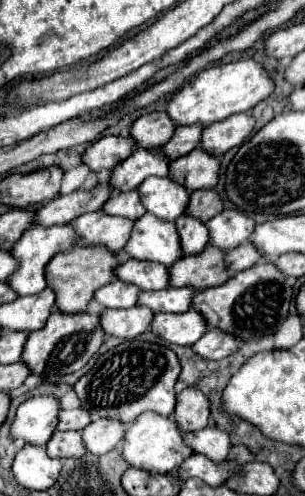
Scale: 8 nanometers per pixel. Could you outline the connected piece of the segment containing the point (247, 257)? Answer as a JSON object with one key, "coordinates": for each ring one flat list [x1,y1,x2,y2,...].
{"coordinates":[[244,243,242,247,236,247,234,251,226,253,226,263,230,267,230,273,236,273,236,271,244,271,246,267,252,267,254,263,260,261,260,257,262,255,258,255,254,247,250,247,250,243]]}

